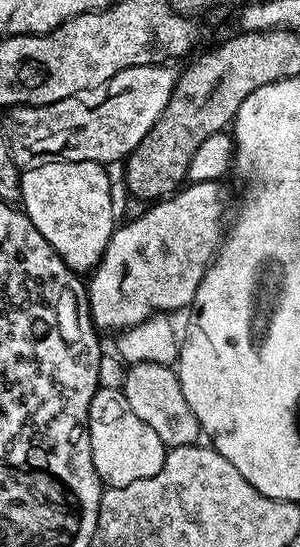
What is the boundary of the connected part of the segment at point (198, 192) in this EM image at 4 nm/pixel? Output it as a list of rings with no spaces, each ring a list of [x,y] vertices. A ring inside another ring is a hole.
[[[221,180],[213,181],[195,181],[186,183],[184,187],[173,193],[171,196],[164,197],[156,202],[150,203],[146,212],[138,214],[134,220],[129,220],[125,225],[114,227],[111,238],[107,242],[107,250],[103,254],[103,258],[98,262],[97,267],[93,269],[87,280],[87,291],[89,294],[89,313],[93,319],[93,325],[102,333],[113,332],[112,334],[120,334],[126,328],[135,328],[146,323],[148,316],[153,316],[156,312],[177,312],[180,308],[188,309],[193,303],[195,294],[199,290],[199,282],[203,282],[203,278],[207,274],[207,270],[213,261],[217,259],[218,252],[221,251],[221,242],[227,235],[227,219],[225,215],[229,212],[229,192],[224,188]]]

